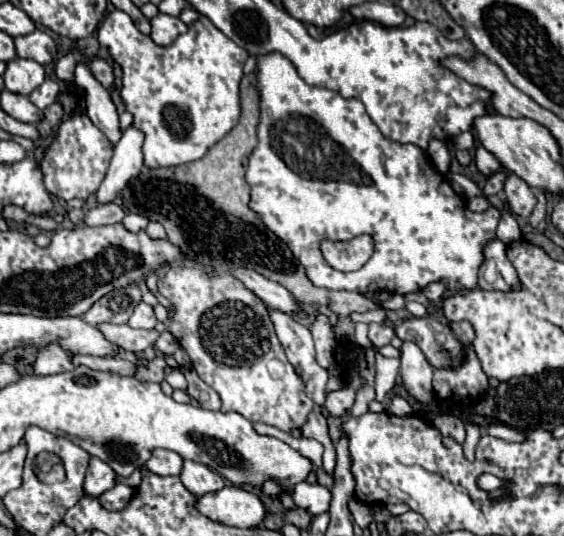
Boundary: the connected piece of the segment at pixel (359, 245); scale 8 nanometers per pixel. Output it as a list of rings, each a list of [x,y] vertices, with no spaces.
[[[368,234],[356,236],[352,240],[322,240],[320,250],[324,260],[340,270],[340,272],[354,272],[360,270],[374,252],[374,240]]]

